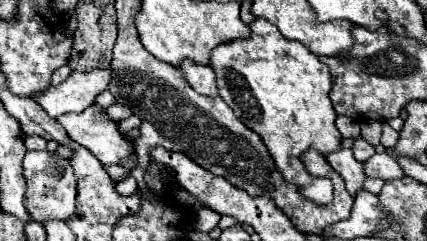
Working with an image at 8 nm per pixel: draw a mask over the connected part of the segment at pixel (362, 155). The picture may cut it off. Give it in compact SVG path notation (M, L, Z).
M356 138L356 144L354 144L352 152L354 152L354 158L356 158L358 162L366 162L366 160L374 154L374 146L370 146L370 144L368 144L366 140L362 140L362 138Z

